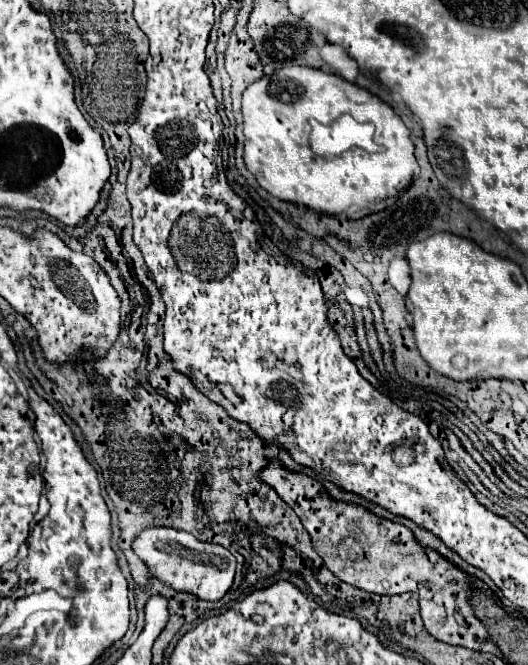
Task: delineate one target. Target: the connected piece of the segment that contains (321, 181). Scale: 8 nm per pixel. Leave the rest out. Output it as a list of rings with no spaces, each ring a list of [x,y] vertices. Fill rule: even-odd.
[[[290,66],[290,68],[276,70],[272,76],[262,76],[258,82],[250,84],[242,94],[242,118],[244,118],[244,136],[246,136],[244,164],[248,172],[254,174],[256,182],[274,198],[292,202],[292,204],[302,204],[320,214],[358,220],[372,212],[380,212],[392,206],[394,196],[402,188],[406,188],[420,170],[414,158],[410,132],[400,120],[400,116],[388,104],[384,104],[378,96],[370,94],[368,90],[336,74],[324,74],[322,70],[314,70],[314,68]],[[342,114],[350,114],[358,122],[372,120],[376,126],[376,144],[382,144],[386,150],[372,154],[372,152],[356,148],[356,150],[348,150],[346,154],[338,158],[316,156],[308,144],[308,134],[312,130],[308,126],[308,120],[314,118],[318,122],[334,122]]]

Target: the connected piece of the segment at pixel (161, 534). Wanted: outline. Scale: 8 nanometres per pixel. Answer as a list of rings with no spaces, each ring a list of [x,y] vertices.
[[[148,528],[132,544],[134,552],[146,562],[150,574],[174,586],[174,590],[192,592],[202,600],[220,600],[232,586],[236,558],[220,544],[202,542],[196,536],[174,528]]]

